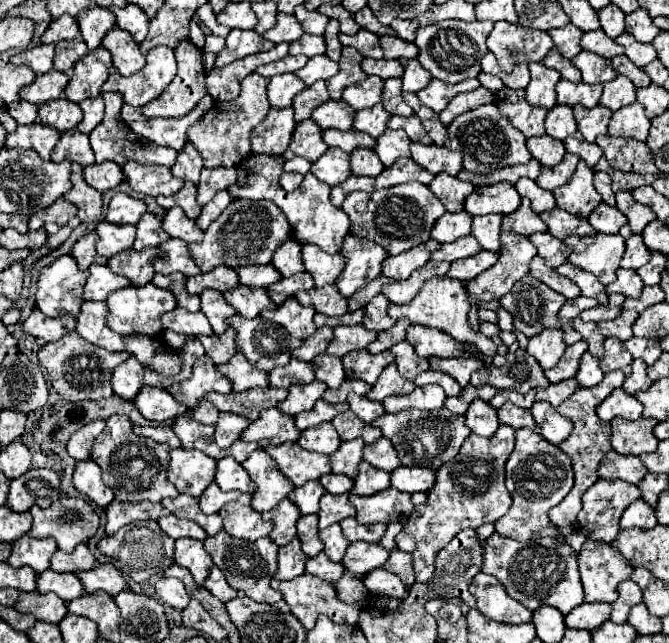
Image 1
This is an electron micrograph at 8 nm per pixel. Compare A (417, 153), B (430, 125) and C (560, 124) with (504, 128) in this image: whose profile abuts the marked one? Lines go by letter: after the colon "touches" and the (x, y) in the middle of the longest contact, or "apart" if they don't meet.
A: touches (456, 151)
B: touches (447, 135)
C: apart

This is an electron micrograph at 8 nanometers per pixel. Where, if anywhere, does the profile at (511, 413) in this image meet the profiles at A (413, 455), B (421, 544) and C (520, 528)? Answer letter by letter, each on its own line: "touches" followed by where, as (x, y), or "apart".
A: apart
B: touches (508, 425)
C: touches (524, 427)

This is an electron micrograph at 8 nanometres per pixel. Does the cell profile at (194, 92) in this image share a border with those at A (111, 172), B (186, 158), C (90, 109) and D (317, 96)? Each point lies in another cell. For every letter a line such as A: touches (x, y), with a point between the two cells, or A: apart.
A: apart
B: apart
C: apart
D: apart

